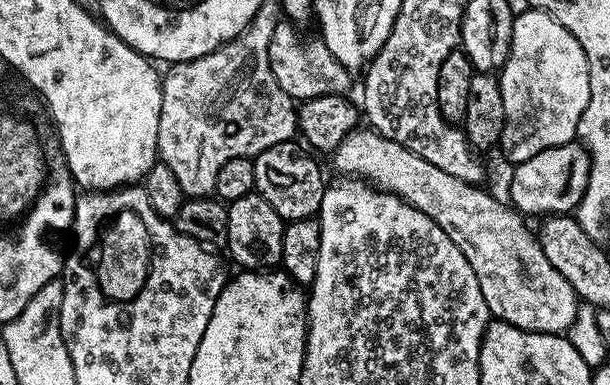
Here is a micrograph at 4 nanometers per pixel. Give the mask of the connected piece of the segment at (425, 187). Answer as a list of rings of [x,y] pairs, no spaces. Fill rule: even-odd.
[[[360,127],[335,148],[335,169],[347,179],[358,179],[376,189],[392,193],[417,211],[429,215],[469,259],[473,275],[481,287],[487,312],[496,321],[534,333],[566,334],[581,311],[581,302],[573,287],[545,259],[538,236],[526,225],[524,214],[506,200],[498,201],[479,185],[470,185],[433,167],[413,151],[385,139],[370,127]]]

